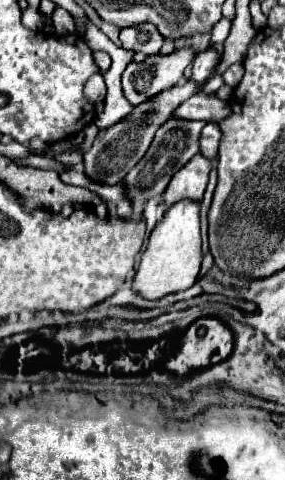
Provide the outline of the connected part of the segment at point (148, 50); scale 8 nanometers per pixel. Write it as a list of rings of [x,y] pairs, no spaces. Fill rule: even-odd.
[[[151,23],[125,27],[119,39],[121,39],[123,49],[135,51],[135,53],[141,51],[145,55],[155,55],[163,45],[163,37],[159,35],[159,31],[155,31],[155,27],[151,27]]]

